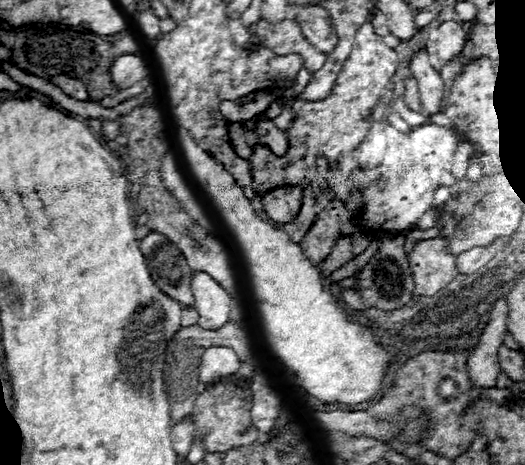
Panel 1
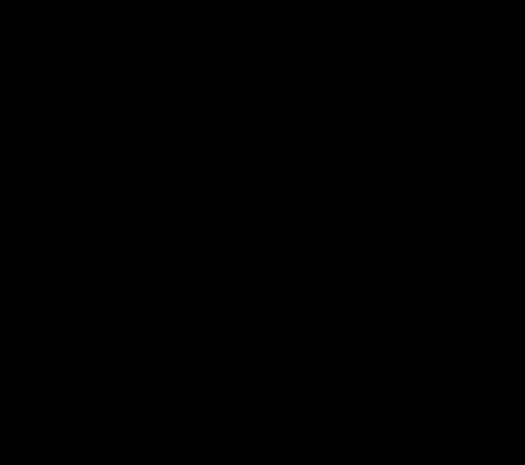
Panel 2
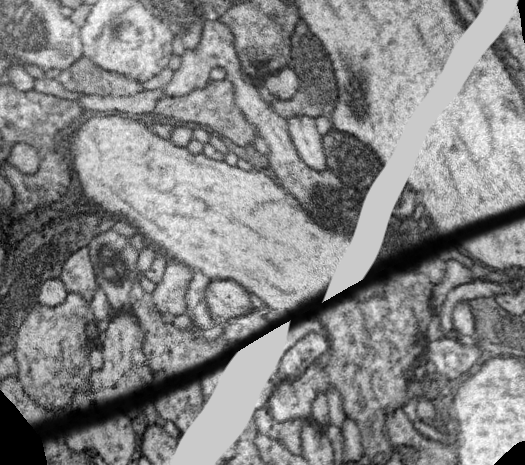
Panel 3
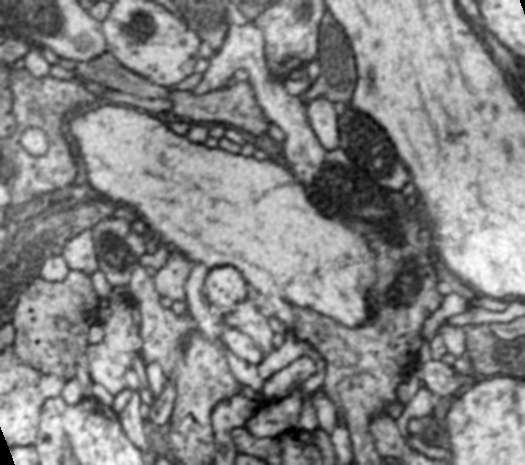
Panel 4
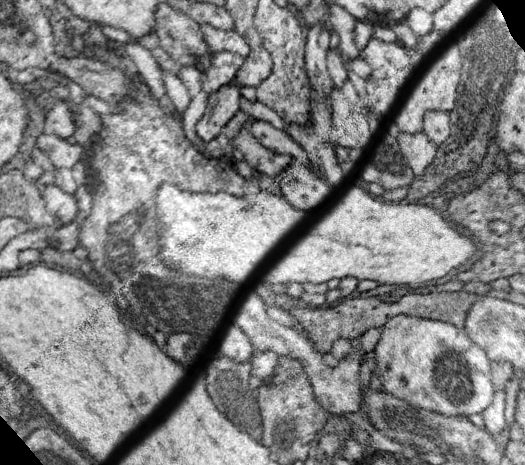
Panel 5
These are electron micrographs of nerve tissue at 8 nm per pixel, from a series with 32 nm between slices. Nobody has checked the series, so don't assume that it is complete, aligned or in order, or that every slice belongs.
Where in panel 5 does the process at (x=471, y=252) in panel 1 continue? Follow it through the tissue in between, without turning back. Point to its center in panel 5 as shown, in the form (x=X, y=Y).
(x=437, y=126)

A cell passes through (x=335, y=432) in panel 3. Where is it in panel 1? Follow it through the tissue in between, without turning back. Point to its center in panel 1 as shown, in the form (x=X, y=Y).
(x=251, y=15)

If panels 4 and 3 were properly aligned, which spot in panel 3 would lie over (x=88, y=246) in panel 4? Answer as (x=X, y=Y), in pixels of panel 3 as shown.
(x=86, y=266)

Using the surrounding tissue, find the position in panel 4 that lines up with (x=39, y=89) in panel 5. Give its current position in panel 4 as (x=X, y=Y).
(x=433, y=438)

